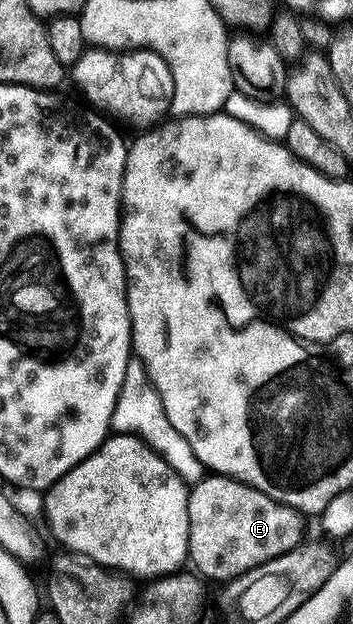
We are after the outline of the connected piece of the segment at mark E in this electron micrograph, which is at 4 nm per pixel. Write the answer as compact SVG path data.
M211 473L194 484L187 496L187 508L189 563L207 581L239 579L245 573L289 553L305 539L303 512L273 501L273 497L230 479L228 475Z

